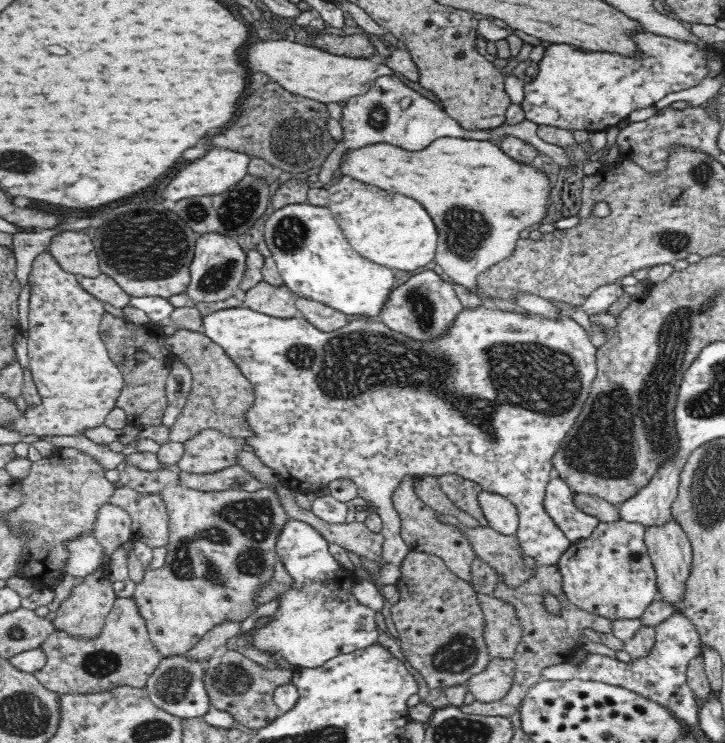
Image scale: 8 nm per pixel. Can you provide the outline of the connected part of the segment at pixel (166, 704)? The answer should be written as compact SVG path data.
M185 653L163 657L150 673L144 690L156 706L174 716L181 719L203 717L213 709L204 681L206 662L206 659L194 659L194 657L188 657Z

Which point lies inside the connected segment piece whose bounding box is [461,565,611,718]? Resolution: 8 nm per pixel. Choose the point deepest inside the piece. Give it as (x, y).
(546, 640)

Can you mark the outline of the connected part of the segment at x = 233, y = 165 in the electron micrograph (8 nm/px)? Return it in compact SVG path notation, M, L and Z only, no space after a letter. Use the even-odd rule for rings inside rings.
M212 148L202 158L182 166L166 184L166 188L160 192L164 200L178 202L188 196L202 196L223 193L230 188L231 184L238 182L247 172L249 155L236 152L227 148Z

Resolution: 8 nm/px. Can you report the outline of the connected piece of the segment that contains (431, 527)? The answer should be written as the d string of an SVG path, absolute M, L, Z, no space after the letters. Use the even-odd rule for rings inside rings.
M413 474L404 476L398 488L391 494L391 503L400 517L400 536L411 551L421 550L444 559L452 572L469 582L471 562L477 557L473 543L458 525L438 519L440 514L418 497L418 493L415 490L415 483L418 478L420 477L413 476Z

